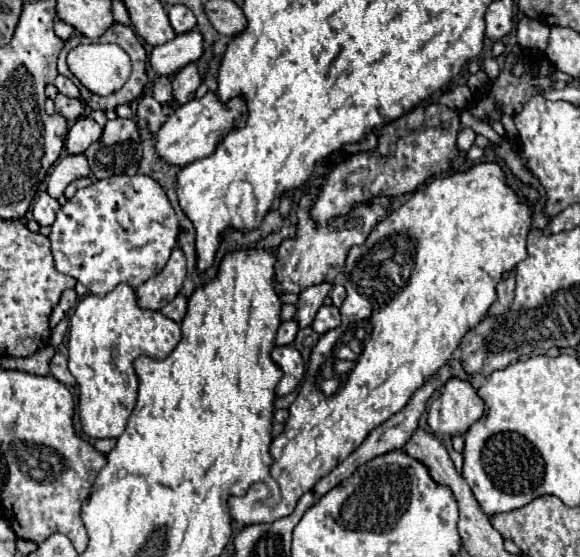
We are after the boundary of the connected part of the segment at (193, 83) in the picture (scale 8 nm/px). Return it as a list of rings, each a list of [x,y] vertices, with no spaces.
[[[188,64],[180,72],[176,72],[172,76],[172,88],[174,88],[172,106],[178,108],[178,106],[194,100],[198,84],[200,84],[200,74],[198,74],[198,68],[194,64]]]

